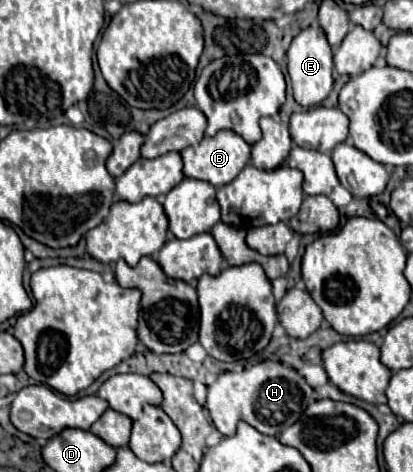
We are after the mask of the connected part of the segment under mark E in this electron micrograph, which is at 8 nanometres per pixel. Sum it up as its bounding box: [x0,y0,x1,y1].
[287,23,333,107]

